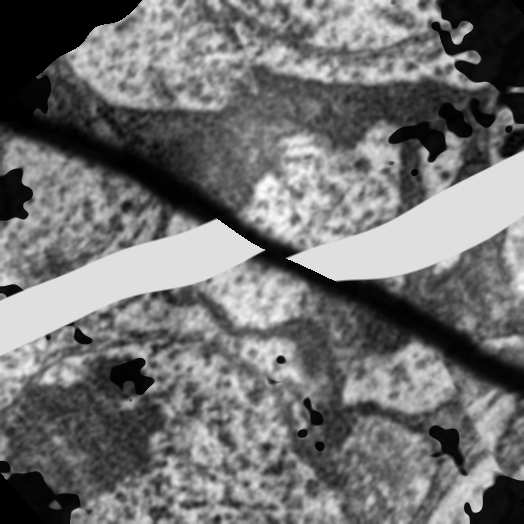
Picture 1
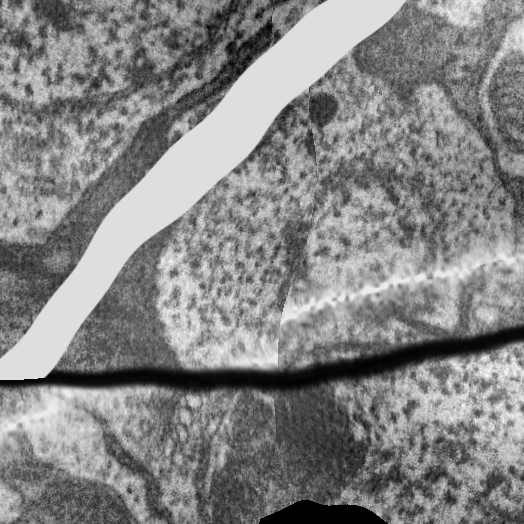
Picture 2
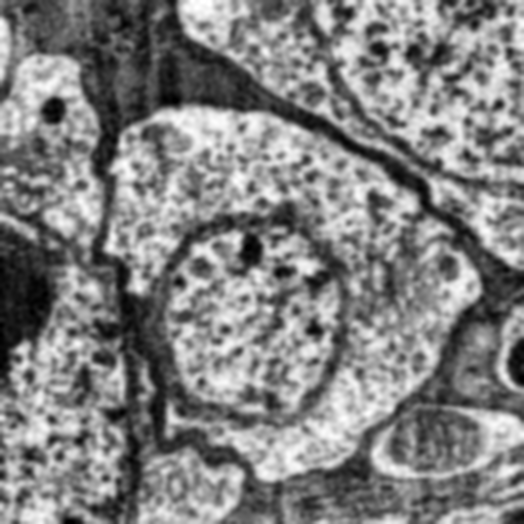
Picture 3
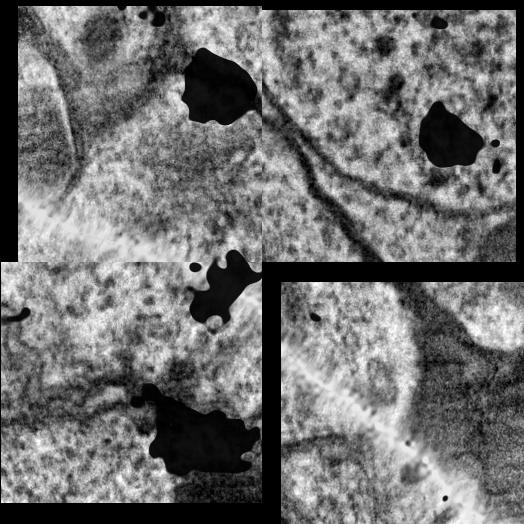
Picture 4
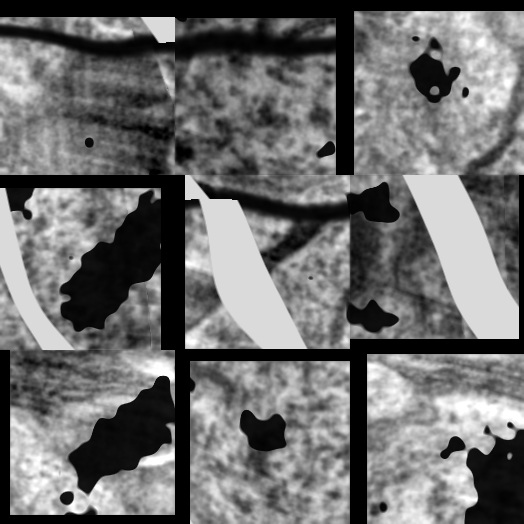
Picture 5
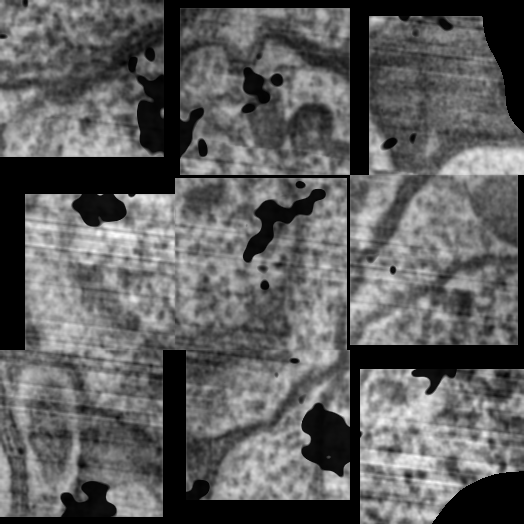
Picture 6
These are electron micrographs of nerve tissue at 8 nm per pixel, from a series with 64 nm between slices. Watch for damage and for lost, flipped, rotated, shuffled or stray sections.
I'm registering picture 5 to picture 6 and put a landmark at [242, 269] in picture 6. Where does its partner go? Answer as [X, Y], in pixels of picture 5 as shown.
[330, 497]

